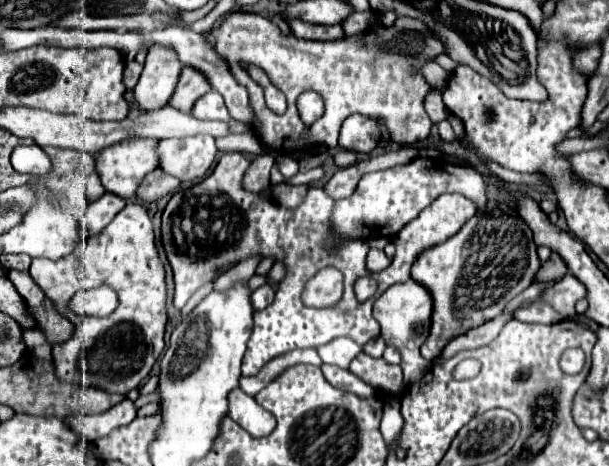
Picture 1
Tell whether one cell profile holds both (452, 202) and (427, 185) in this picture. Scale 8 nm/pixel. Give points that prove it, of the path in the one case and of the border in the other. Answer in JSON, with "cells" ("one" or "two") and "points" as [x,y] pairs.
{"cells":"two","points":[[392,241],[410,221],[418,217],[426,207],[429,207],[444,193],[461,193],[473,199],[479,206]]}

